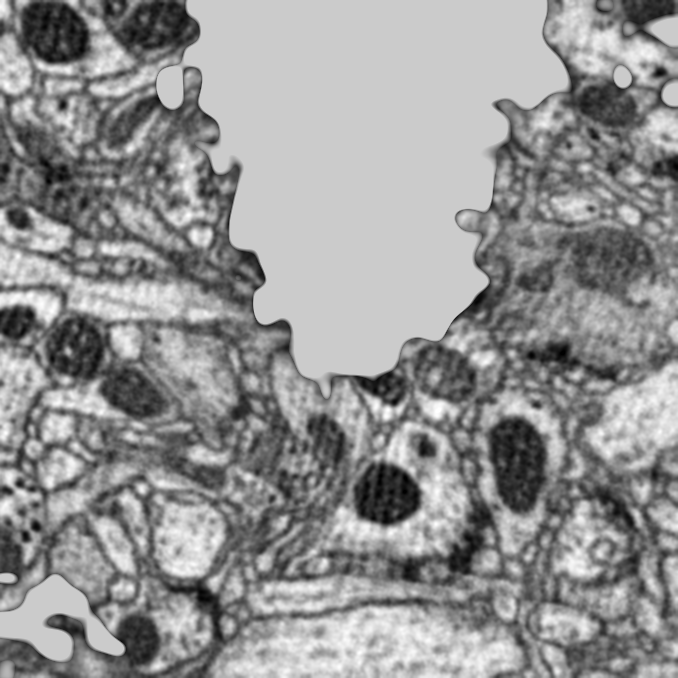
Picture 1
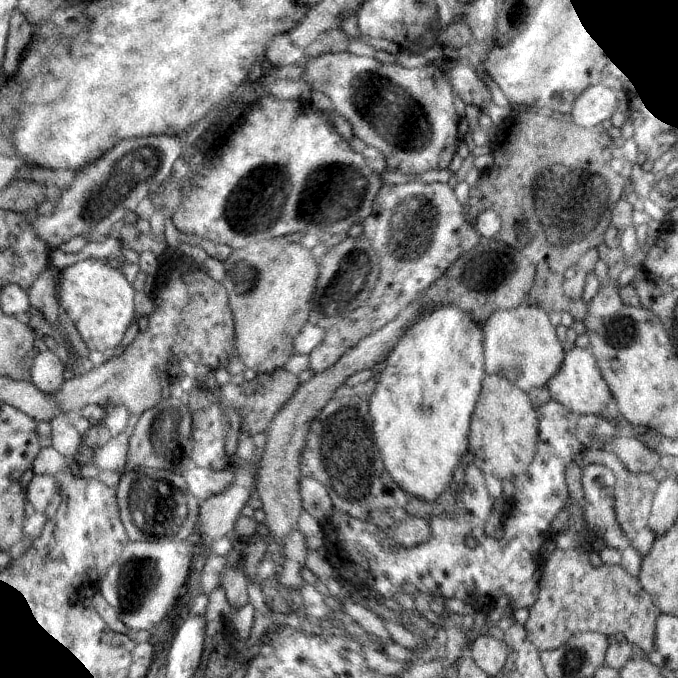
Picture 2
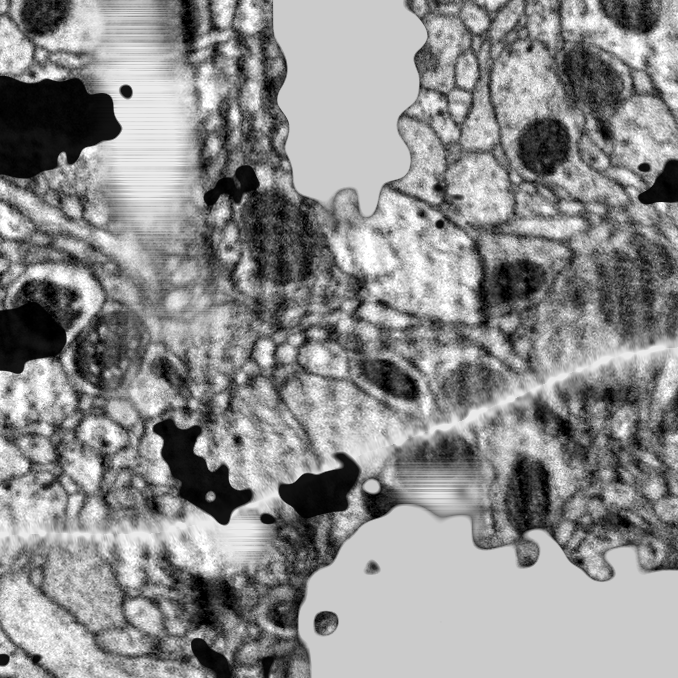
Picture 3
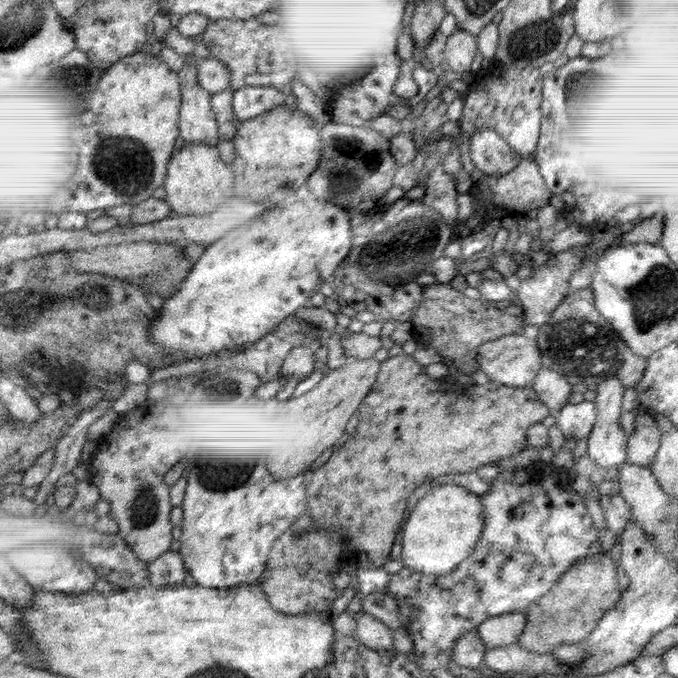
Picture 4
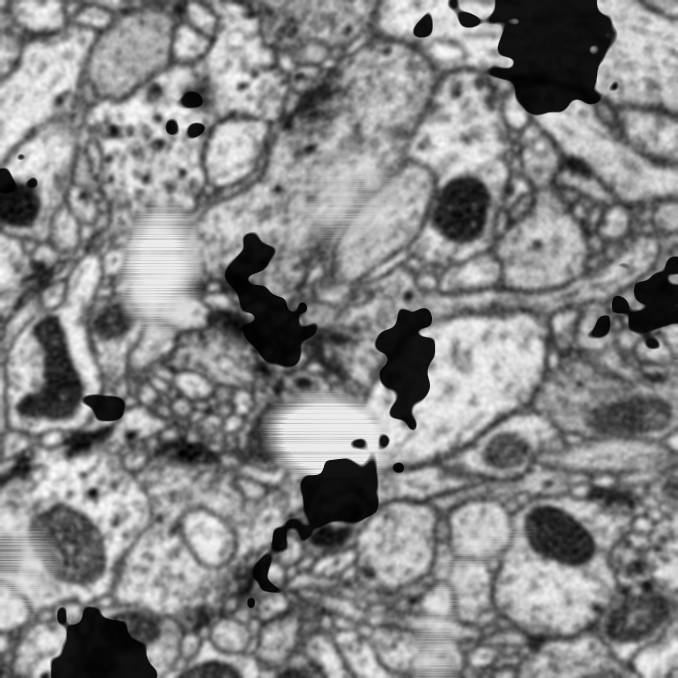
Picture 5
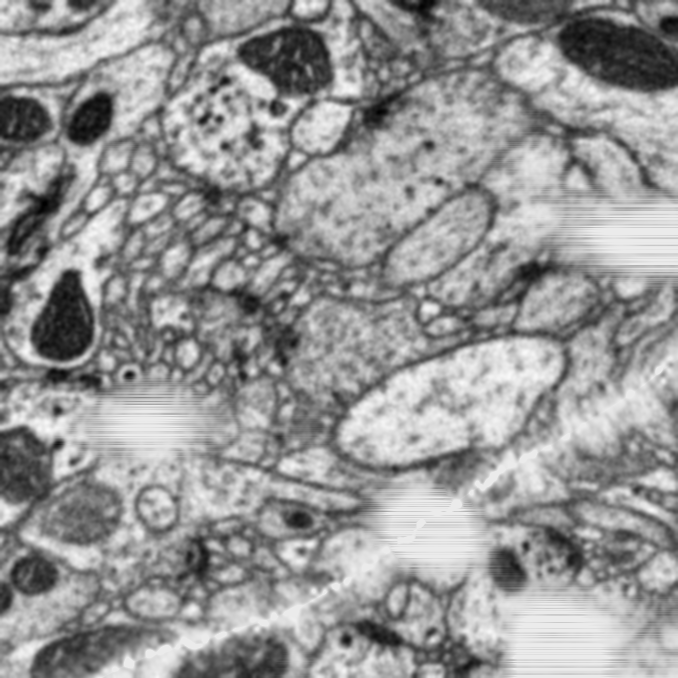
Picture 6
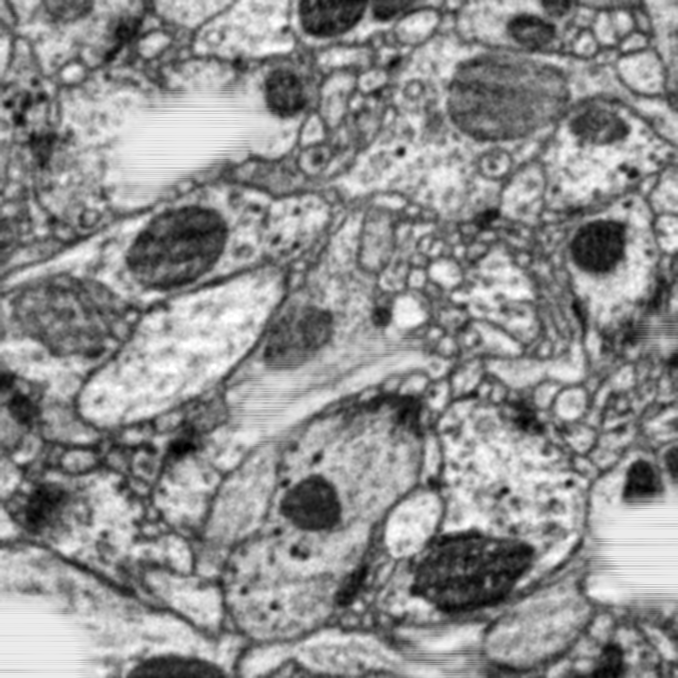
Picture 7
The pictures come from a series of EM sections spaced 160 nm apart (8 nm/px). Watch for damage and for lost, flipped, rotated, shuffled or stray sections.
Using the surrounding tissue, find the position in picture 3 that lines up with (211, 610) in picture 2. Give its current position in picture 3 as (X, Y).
(67, 231)

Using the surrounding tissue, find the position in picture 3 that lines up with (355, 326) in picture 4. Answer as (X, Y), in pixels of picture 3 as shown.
(319, 334)

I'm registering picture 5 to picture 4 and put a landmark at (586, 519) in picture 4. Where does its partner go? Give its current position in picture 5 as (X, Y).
(109, 153)

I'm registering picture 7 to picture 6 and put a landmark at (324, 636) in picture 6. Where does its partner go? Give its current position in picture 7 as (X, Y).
(284, 41)

